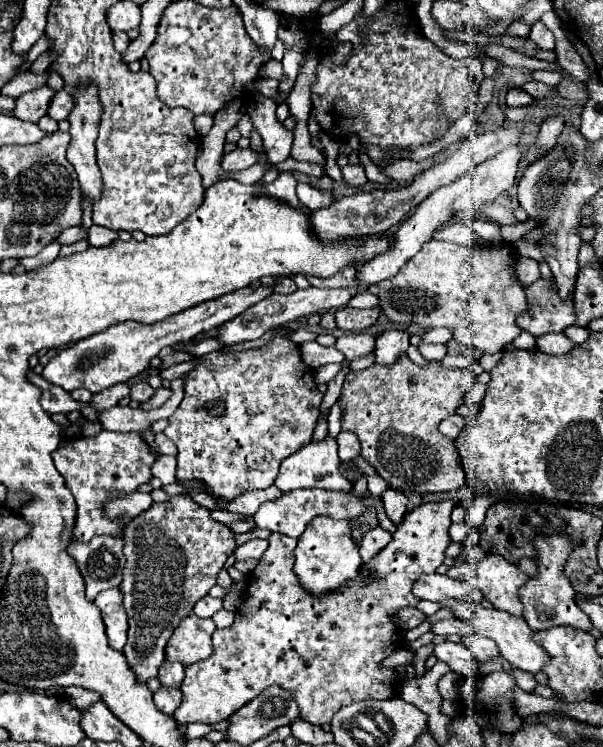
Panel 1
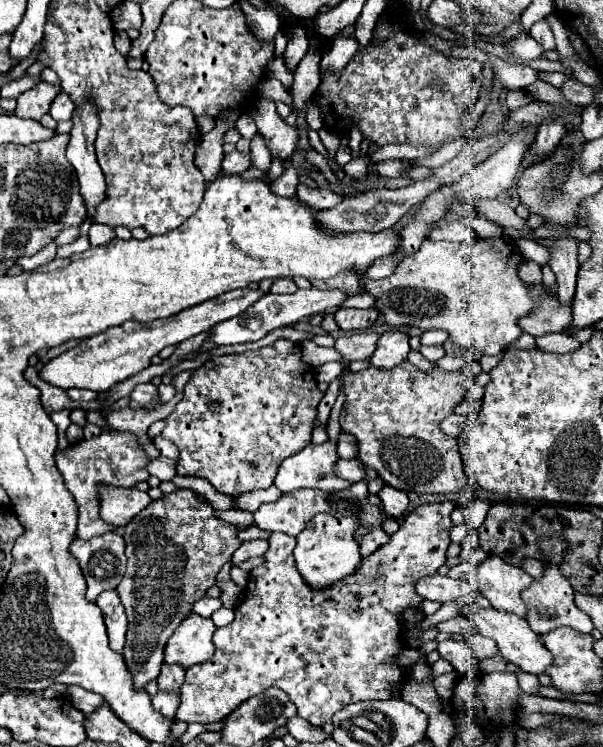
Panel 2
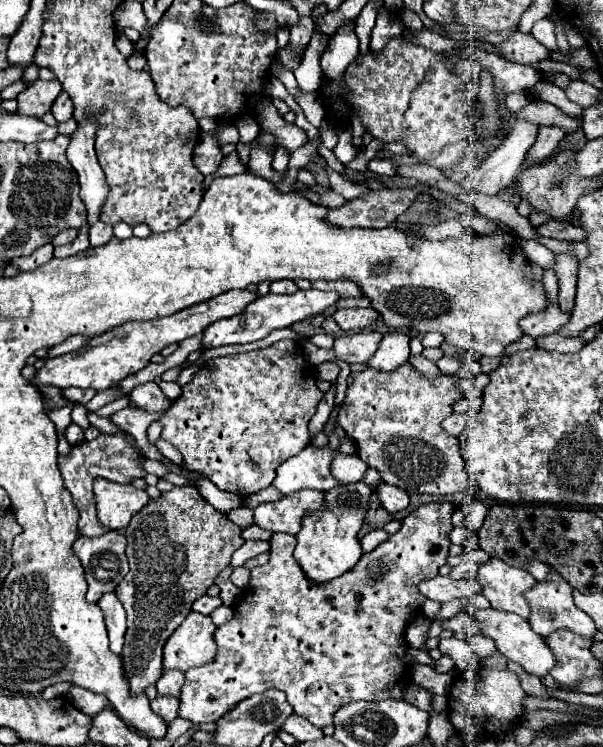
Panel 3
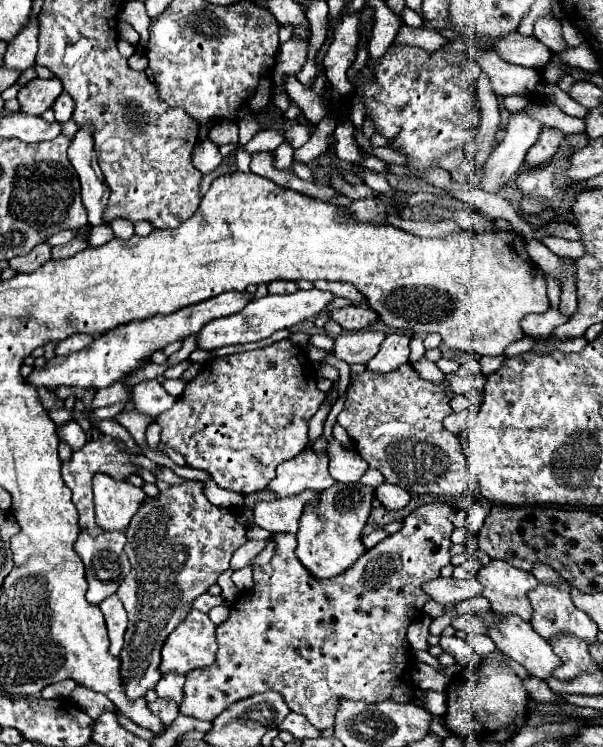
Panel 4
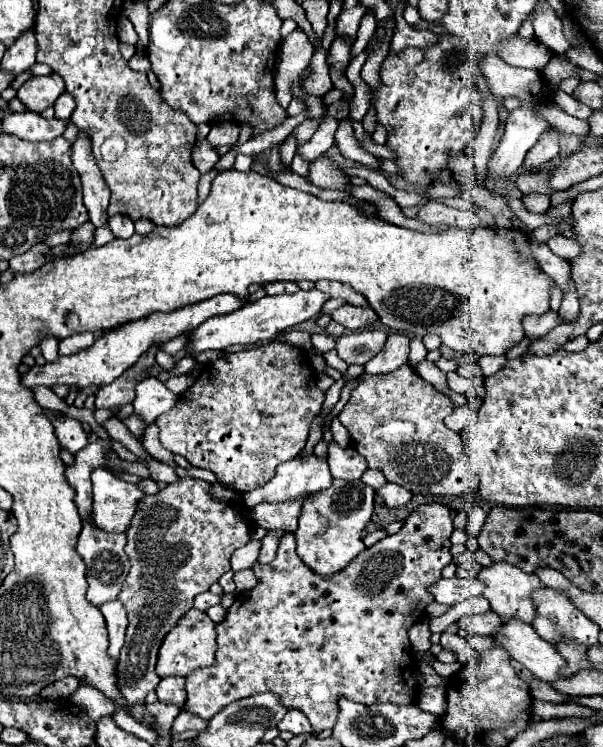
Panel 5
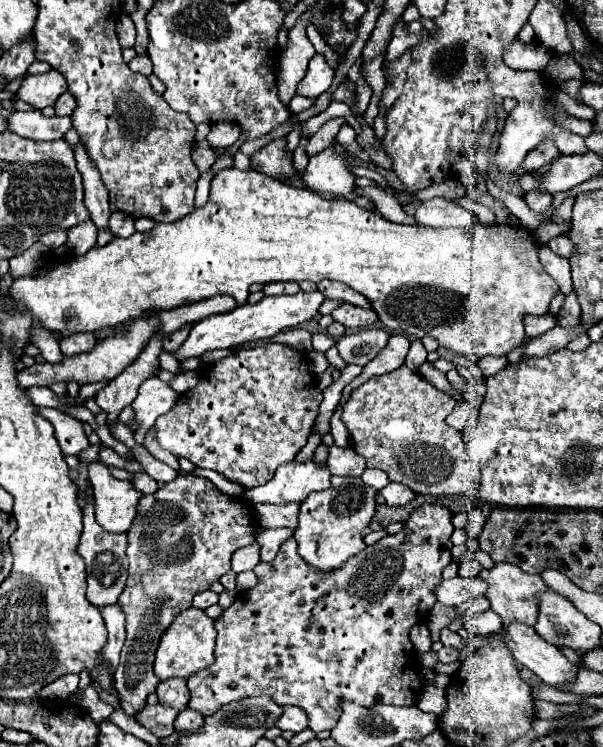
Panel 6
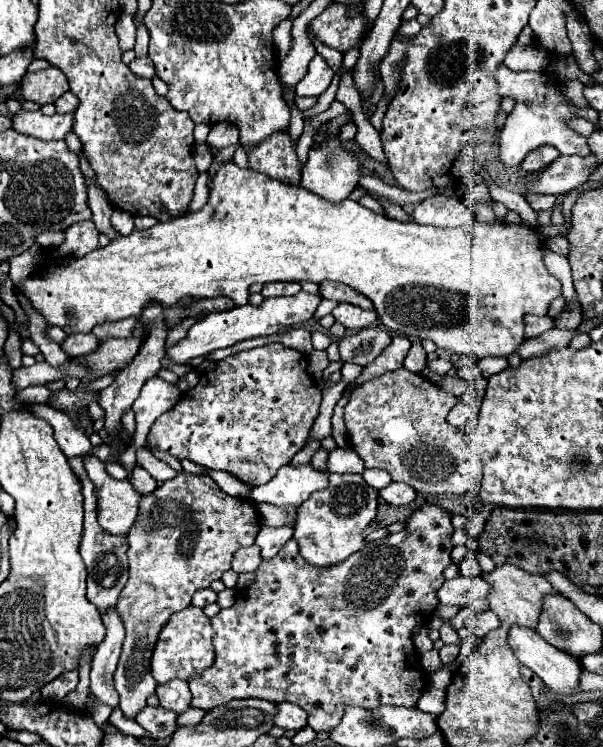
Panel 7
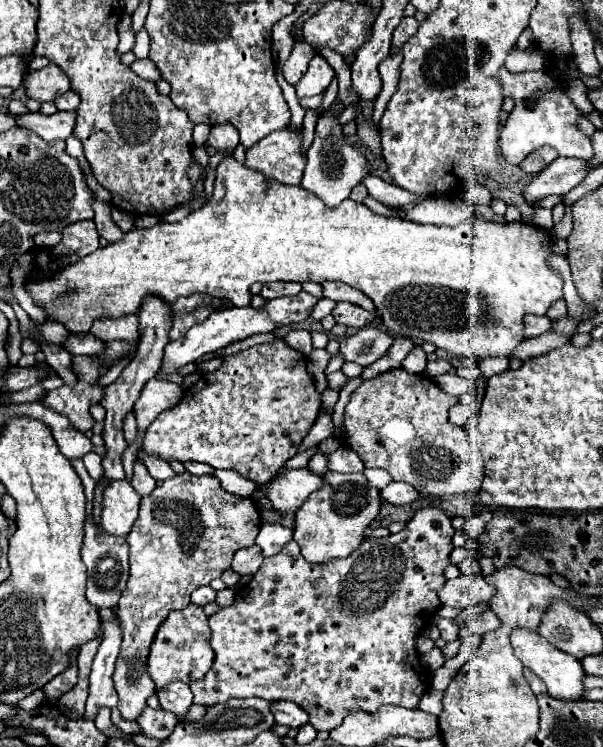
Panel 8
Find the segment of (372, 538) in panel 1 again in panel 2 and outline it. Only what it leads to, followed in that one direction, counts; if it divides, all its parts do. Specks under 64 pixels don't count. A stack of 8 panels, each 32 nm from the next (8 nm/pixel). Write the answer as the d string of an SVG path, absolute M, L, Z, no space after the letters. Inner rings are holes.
M376 528L376 530L368 532L368 534L362 538L362 542L360 542L360 554L362 554L362 556L372 554L376 548L380 548L382 544L386 544L388 538L390 538L390 536L388 536L382 528Z

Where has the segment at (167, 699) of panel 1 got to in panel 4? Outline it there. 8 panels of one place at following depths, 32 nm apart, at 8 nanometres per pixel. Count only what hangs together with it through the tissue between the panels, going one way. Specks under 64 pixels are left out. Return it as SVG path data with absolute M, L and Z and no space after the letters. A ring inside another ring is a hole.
M158 698L156 702L148 704L148 708L150 708L150 712L152 712L154 716L158 716L158 718L162 720L164 728L168 728L168 726L174 722L174 718L178 716L178 704L172 702L172 700L162 700L162 698Z

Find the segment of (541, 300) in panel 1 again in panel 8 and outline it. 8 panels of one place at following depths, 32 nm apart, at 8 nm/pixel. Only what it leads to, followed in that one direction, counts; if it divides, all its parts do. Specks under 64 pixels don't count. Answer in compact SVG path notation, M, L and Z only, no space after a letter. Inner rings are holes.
M524 316L524 338L534 338L544 332L548 332L552 326L552 320L548 316Z

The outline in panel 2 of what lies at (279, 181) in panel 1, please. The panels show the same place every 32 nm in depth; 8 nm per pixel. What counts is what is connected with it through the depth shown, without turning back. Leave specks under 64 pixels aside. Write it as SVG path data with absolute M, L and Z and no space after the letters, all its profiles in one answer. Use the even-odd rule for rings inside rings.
M302 150L294 152L292 154L292 164L284 170L284 174L280 178L276 178L270 184L272 192L276 192L278 196L290 196L290 198L294 198L296 196L296 186L298 186L298 172L300 172L300 166L304 162L306 162L306 158L302 156Z

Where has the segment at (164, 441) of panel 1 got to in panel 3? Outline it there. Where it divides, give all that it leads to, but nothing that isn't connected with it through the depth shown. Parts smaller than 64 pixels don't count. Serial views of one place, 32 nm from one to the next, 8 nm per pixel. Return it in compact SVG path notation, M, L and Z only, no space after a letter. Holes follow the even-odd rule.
M158 440L158 442L156 442L156 448L158 448L166 458L170 458L174 464L182 464L182 456L180 456L180 452L176 452L174 446L166 444L164 440Z

